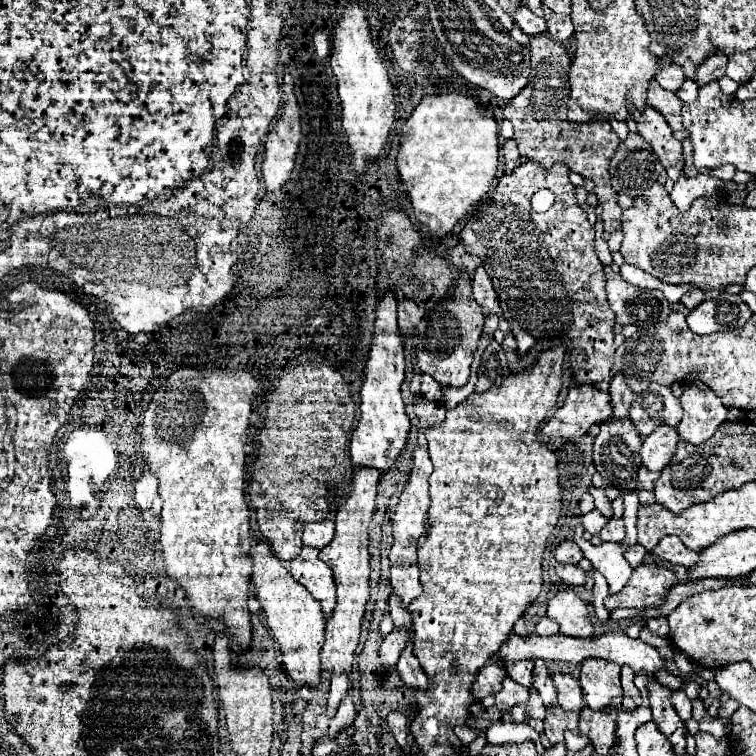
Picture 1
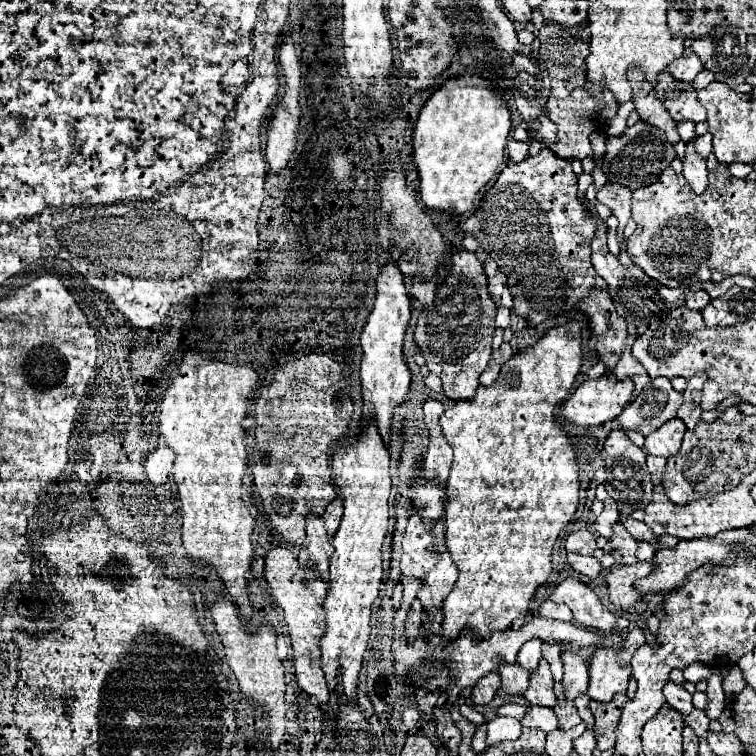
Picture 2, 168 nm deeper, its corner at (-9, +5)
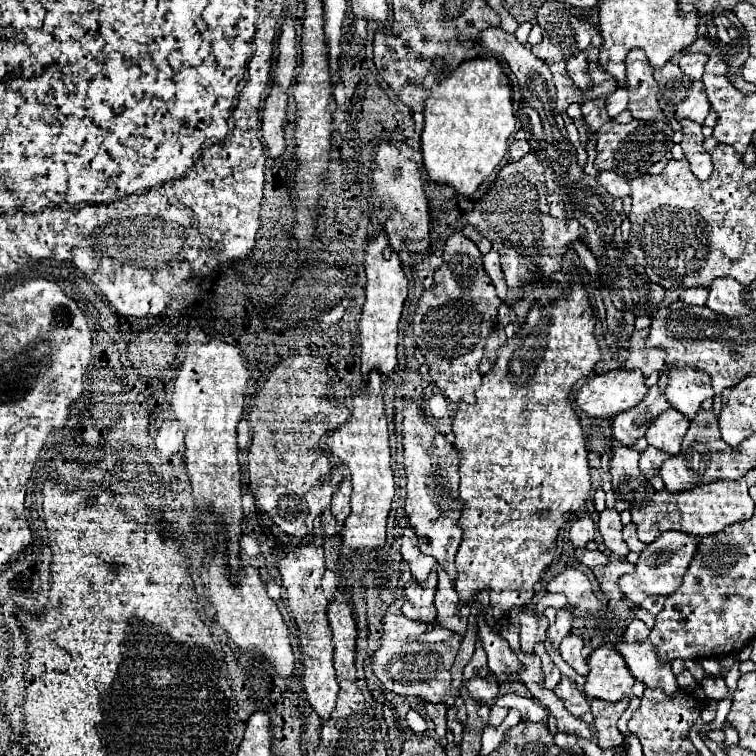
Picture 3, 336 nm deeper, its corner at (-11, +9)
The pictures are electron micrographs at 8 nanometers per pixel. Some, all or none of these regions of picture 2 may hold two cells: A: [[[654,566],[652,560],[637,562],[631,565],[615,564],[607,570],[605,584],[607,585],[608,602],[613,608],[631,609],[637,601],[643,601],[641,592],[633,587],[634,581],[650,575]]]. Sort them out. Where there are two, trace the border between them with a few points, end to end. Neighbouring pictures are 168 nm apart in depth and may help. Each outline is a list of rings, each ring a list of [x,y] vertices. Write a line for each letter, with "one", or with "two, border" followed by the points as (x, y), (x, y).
A: one

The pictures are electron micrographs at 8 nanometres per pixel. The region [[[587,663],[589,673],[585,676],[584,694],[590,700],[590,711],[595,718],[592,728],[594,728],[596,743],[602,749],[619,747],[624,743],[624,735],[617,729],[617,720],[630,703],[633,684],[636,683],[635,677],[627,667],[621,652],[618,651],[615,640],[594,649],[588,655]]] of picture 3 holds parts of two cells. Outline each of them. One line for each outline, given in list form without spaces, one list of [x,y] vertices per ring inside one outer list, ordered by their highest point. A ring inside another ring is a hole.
[[[615,640],[606,642],[604,645],[594,649],[588,655],[587,663],[589,673],[585,676],[584,694],[589,699],[616,702],[620,701],[623,696],[632,694],[633,684],[636,683],[636,680],[631,674],[629,667],[627,667],[625,659],[621,656],[621,652],[618,651]]]
[[[623,696],[620,701],[608,702],[590,698],[590,711],[594,721],[592,728],[596,743],[602,749],[615,748],[623,745],[624,735],[617,729],[617,720],[626,711],[630,696]]]

